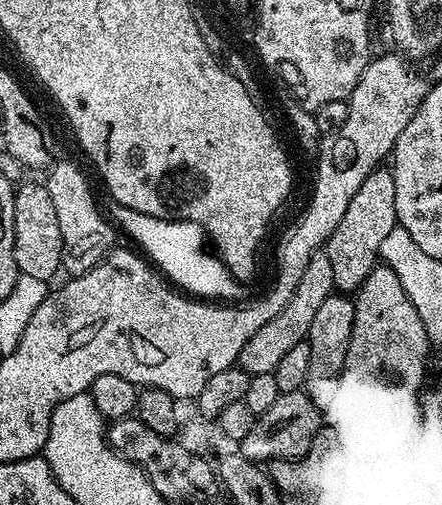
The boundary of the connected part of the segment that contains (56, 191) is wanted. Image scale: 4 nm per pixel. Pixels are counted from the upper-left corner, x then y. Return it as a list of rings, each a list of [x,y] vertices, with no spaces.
[[[54,162],[53,166],[48,168],[43,182],[47,193],[51,193],[51,201],[55,205],[55,214],[59,220],[59,233],[63,237],[61,266],[66,272],[69,270],[70,276],[87,273],[92,267],[97,266],[114,246],[114,228],[108,218],[105,220],[101,216],[101,211],[93,200],[93,191],[89,188],[89,183],[75,164]]]

